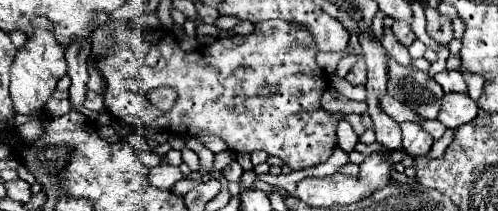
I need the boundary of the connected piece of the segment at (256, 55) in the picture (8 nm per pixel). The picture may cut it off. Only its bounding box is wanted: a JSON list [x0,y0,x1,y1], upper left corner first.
[94,20,338,170]

